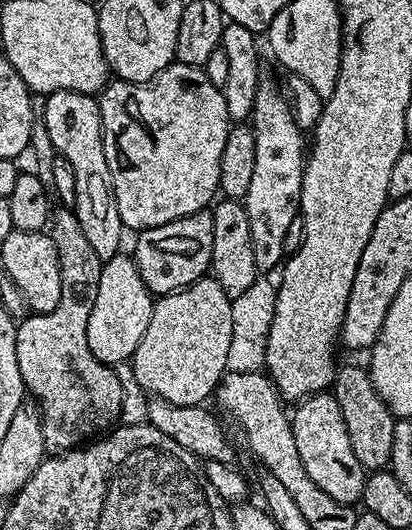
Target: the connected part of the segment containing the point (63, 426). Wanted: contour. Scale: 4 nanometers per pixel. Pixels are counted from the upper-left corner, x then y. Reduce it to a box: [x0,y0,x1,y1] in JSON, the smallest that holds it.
[16,206,123,449]

